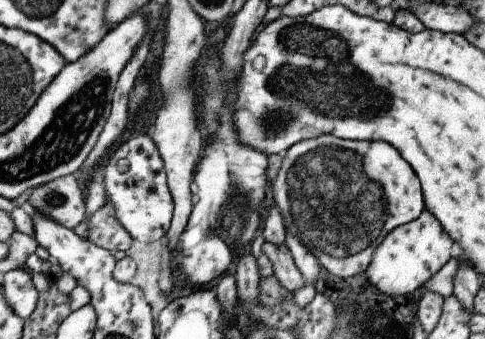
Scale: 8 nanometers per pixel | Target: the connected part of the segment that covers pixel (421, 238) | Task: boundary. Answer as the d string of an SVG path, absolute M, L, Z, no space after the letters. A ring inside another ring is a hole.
M424 208L411 222L388 232L372 252L364 275L374 289L384 295L406 295L419 289L440 269L454 252L454 243L436 218Z

